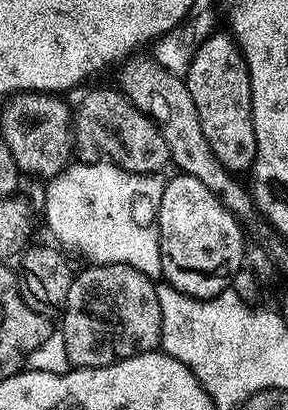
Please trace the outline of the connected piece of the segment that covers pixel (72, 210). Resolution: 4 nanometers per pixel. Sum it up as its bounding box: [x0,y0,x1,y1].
[42,163,164,279]

